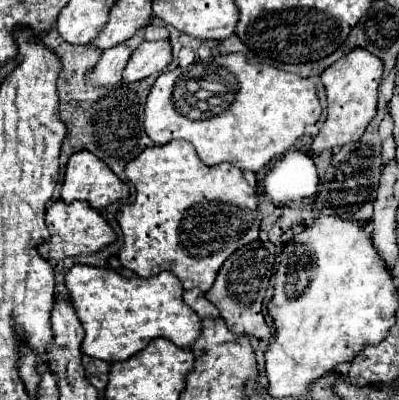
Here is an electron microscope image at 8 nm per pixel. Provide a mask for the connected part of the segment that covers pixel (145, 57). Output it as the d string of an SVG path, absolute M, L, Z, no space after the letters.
M169 40L141 42L135 48L133 58L129 60L129 66L125 68L123 82L143 80L155 72L161 72L171 64L171 60L173 60L173 52Z

